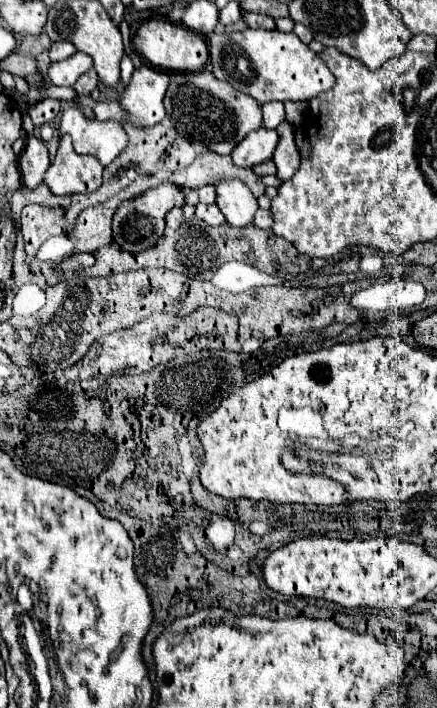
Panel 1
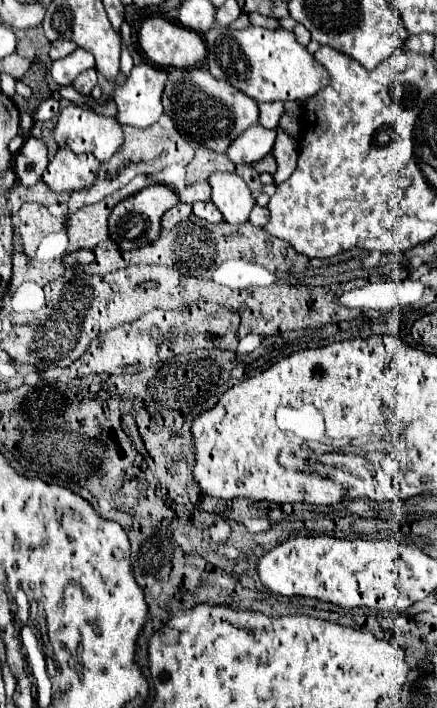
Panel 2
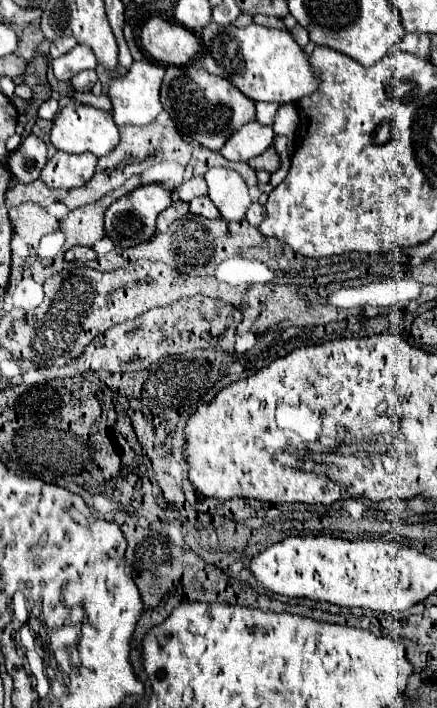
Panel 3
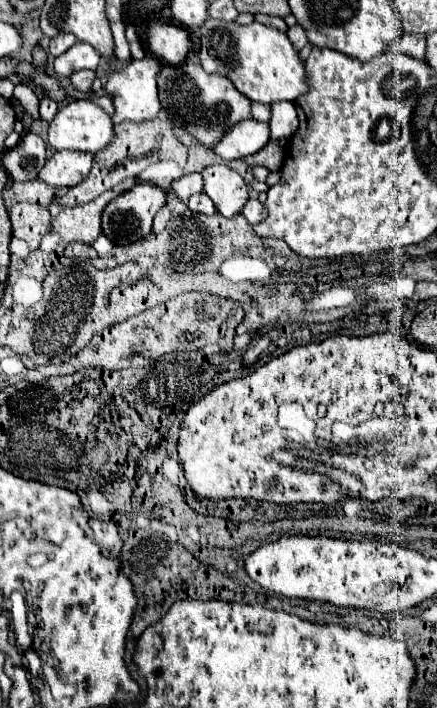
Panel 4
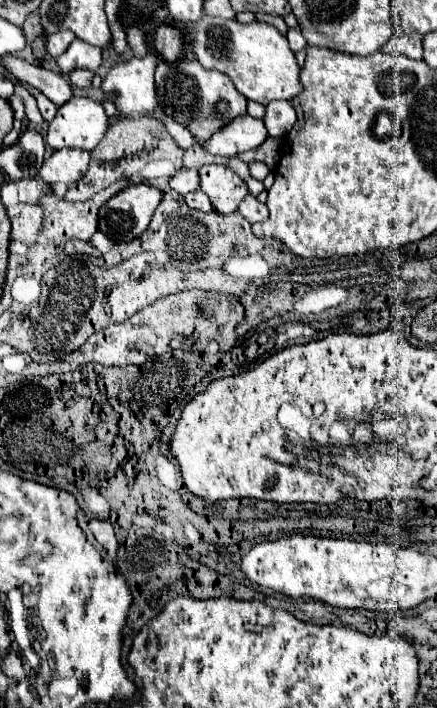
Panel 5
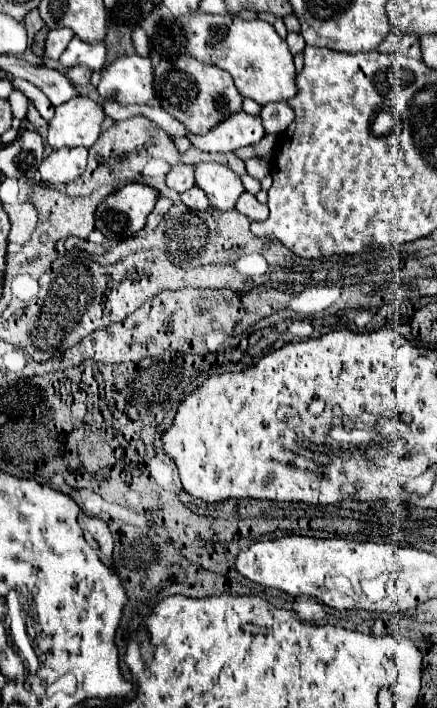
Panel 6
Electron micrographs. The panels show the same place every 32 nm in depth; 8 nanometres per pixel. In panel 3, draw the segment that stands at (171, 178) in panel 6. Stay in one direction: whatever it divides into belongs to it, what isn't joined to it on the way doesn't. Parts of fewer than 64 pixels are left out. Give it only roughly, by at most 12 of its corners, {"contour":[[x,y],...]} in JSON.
{"contour":[[192,178],[176,190],[182,202],[208,196],[204,178]]}

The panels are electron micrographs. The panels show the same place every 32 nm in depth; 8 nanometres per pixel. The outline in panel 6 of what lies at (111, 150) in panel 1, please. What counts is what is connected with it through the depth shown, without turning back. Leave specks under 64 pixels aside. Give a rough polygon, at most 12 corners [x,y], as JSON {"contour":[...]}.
{"contour":[[76,96],[48,122],[52,148],[92,148],[102,104]]}

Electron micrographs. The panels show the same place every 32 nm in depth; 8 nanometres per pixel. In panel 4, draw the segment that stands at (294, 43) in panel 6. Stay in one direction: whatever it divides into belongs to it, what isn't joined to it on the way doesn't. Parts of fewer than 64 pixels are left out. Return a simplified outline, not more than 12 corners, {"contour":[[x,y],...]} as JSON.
{"contour":[[298,24],[288,30],[288,36],[296,48],[308,44],[304,28]]}

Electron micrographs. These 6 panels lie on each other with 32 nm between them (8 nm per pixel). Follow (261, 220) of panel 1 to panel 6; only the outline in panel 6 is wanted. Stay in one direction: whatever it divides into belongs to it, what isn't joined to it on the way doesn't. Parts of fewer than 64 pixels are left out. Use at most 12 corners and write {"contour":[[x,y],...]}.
{"contour":[[250,192],[238,198],[236,210],[248,220],[266,220],[268,208]]}

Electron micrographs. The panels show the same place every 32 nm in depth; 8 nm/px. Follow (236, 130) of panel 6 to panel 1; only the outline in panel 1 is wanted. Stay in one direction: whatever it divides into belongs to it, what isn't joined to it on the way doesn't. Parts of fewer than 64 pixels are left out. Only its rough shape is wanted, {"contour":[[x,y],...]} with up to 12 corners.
{"contour":[[276,130],[250,132],[230,154],[236,166],[272,160]]}

